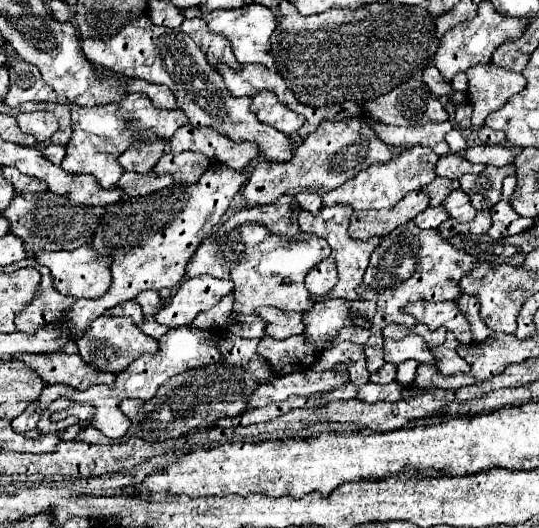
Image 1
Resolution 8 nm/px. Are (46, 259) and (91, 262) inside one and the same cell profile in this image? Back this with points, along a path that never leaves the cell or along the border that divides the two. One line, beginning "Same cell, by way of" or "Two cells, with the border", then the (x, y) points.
Same cell, by way of (90, 268)

